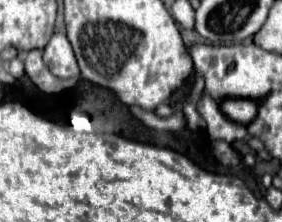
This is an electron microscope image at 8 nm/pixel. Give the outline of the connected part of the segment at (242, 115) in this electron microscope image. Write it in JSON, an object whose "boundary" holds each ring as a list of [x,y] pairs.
{"boundary":[[[229,98],[221,105],[221,110],[230,120],[249,124],[257,115],[258,104],[253,100]]]}

